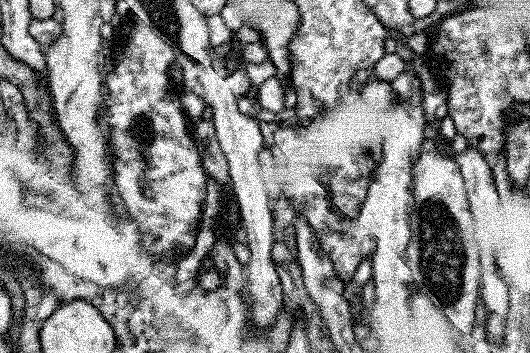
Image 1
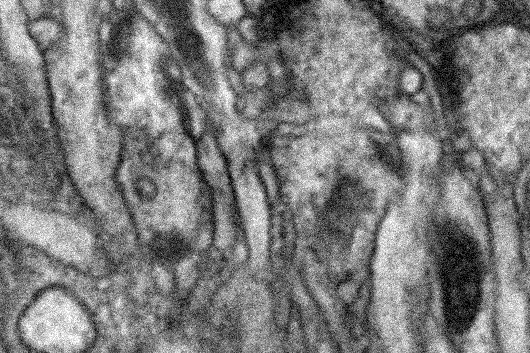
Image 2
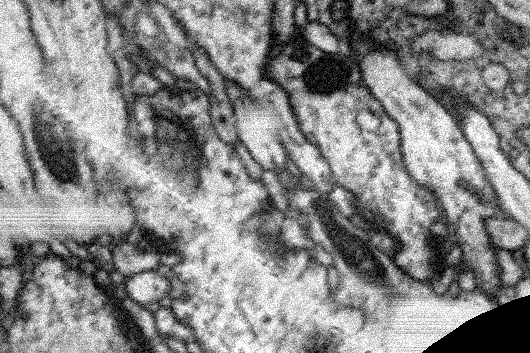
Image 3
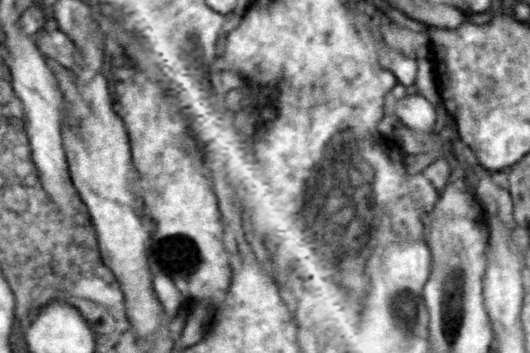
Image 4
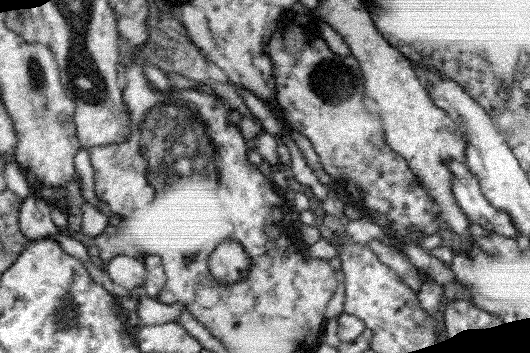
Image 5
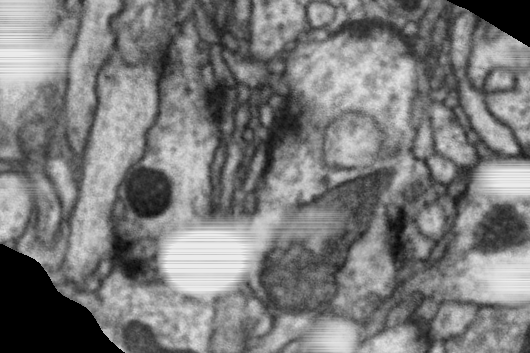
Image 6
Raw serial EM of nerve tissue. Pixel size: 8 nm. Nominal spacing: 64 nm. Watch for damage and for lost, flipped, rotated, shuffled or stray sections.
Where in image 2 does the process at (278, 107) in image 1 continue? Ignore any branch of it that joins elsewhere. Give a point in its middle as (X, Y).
(280, 113)

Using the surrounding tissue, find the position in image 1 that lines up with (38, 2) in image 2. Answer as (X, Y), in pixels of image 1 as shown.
(40, 5)

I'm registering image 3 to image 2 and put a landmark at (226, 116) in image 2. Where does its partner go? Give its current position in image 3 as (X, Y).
(314, 215)

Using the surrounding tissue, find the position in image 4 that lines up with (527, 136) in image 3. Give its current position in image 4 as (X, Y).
(4, 132)

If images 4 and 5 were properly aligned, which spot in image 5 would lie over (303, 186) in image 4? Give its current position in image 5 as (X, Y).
(218, 172)

